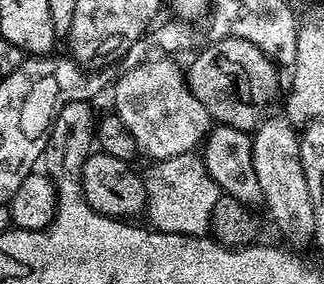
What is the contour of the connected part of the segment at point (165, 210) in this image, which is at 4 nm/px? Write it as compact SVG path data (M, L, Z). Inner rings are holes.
M198 152L184 153L183 155L171 156L167 160L156 161L150 164L148 171L144 172L146 195L146 214L149 217L150 226L167 234L187 234L189 236L202 236L208 232L212 224L215 204L222 196L221 189L211 179L206 169L205 160Z

